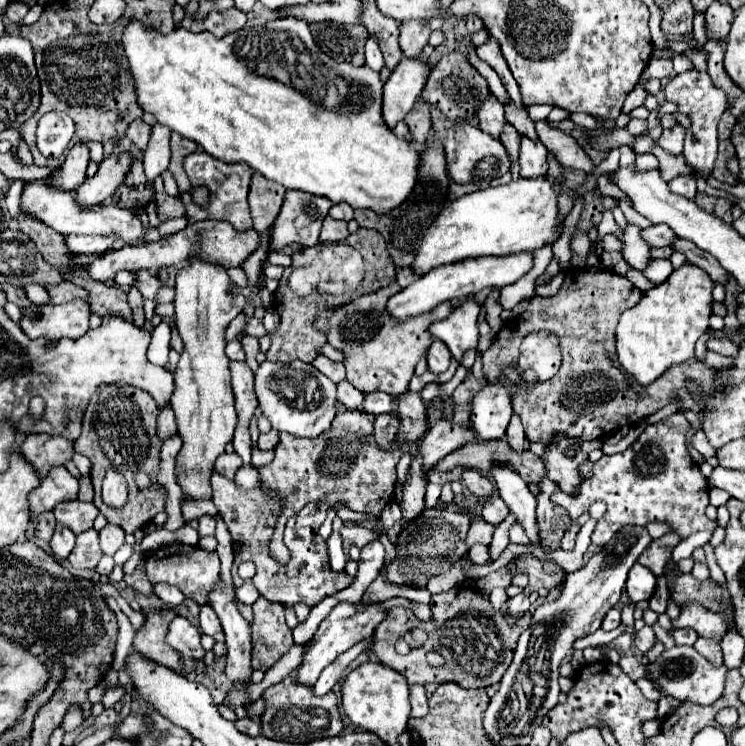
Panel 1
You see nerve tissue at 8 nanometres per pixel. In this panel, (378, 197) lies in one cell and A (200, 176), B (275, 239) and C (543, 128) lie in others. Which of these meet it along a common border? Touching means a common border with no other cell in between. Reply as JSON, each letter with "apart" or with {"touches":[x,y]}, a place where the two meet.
{"A":{"touches":[225,162]},"B":{"touches":[312,194]},"C":"apart"}

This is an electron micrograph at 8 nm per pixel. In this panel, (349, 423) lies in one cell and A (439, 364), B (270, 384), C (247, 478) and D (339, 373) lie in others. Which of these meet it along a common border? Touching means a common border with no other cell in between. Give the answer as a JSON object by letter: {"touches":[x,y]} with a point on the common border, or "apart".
{"A":"apart","B":{"touches":[310,437]},"C":{"touches":[259,476]},"D":"apart"}

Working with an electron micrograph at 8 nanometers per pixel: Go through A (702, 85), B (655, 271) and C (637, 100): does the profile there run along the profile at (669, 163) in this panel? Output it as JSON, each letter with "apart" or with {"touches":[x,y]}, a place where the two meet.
{"A":{"touches":[686,164]},"B":"apart","C":"apart"}

